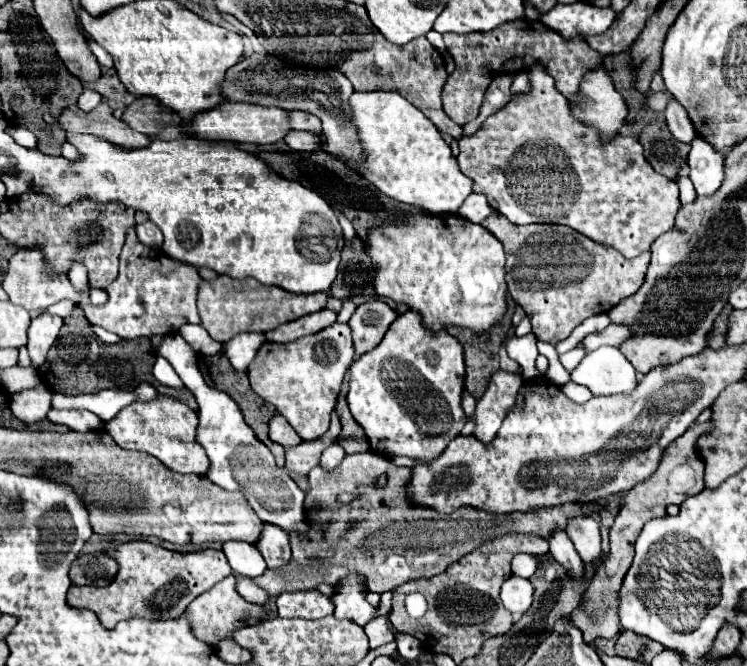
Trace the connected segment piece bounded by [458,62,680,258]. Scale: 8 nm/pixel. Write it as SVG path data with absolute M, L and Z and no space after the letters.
M540 62L528 68L526 74L530 78L530 90L514 94L512 102L486 118L476 134L462 136L458 142L458 164L474 180L474 192L484 194L496 212L518 226L532 222L564 224L594 242L616 248L624 258L636 258L644 250L650 250L660 234L674 228L674 218L680 208L678 184L660 176L648 164L644 148L636 138L616 136L612 142L602 142L594 128L578 122L568 108L568 100L556 92L552 76L548 76Z

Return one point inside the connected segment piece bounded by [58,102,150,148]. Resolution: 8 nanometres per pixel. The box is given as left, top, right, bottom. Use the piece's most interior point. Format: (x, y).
(100, 122)

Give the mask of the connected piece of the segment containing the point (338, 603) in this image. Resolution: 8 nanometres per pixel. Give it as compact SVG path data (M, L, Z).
M350 574L346 580L342 580L336 586L336 596L332 598L336 610L334 616L336 618L348 618L360 626L366 626L372 618L372 614L376 612L374 606L370 606L364 598L366 588L360 586L360 576L358 574Z

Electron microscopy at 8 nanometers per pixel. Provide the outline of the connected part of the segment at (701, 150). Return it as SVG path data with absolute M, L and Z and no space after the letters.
M696 136L688 154L690 180L698 196L712 196L724 182L724 154L712 150L712 144Z

